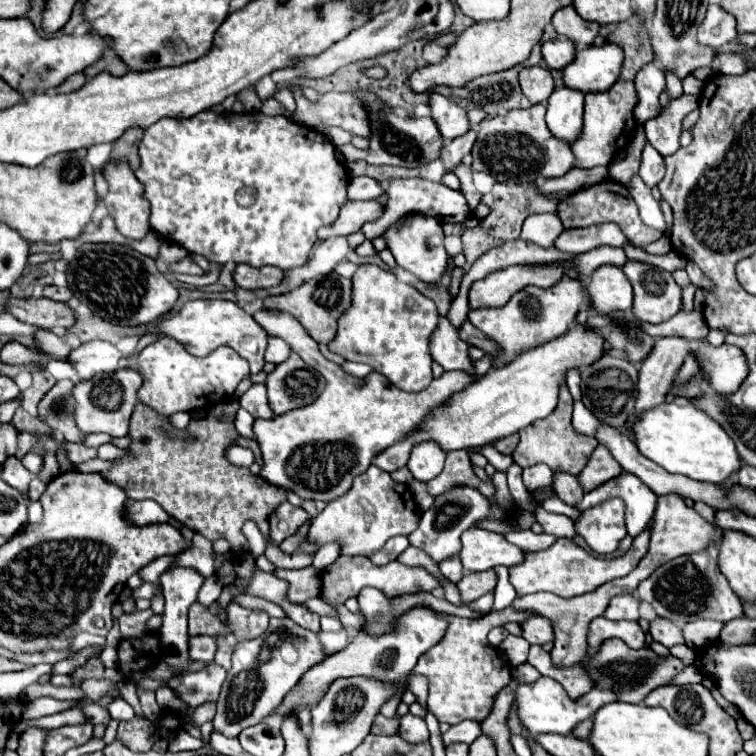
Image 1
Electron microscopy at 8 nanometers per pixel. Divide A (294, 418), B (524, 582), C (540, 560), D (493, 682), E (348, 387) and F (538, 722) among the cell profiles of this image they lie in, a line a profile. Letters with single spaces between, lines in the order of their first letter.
A E
B C
D
F

